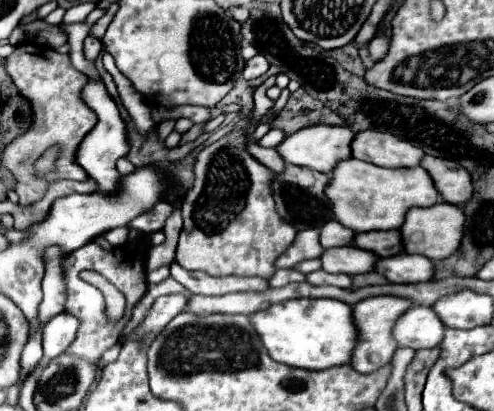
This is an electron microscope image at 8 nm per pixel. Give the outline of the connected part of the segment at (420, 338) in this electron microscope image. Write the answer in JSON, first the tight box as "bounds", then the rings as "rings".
{"bounds":[392,306,444,348],"rings":[[[412,306],[396,320],[392,338],[396,338],[398,348],[434,348],[444,338],[444,324],[436,318],[432,308]]]}

